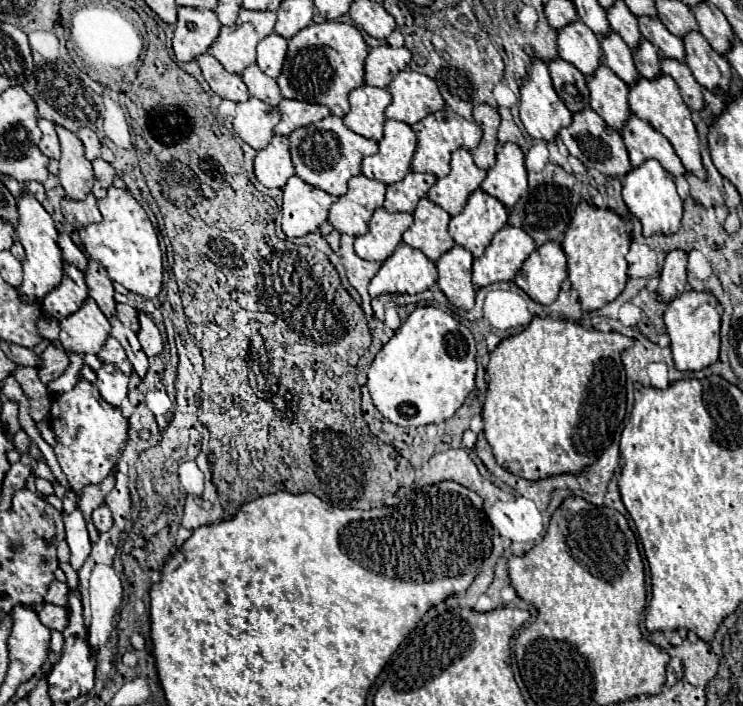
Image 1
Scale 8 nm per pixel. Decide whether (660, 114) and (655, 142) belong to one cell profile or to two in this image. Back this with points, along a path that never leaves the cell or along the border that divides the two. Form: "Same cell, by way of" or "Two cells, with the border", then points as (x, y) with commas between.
Two cells, with the border (633, 114), (650, 123), (658, 133), (662, 133), (670, 141), (672, 147), (676, 150), (676, 155), (680, 157), (681, 162), (684, 164), (687, 173)

